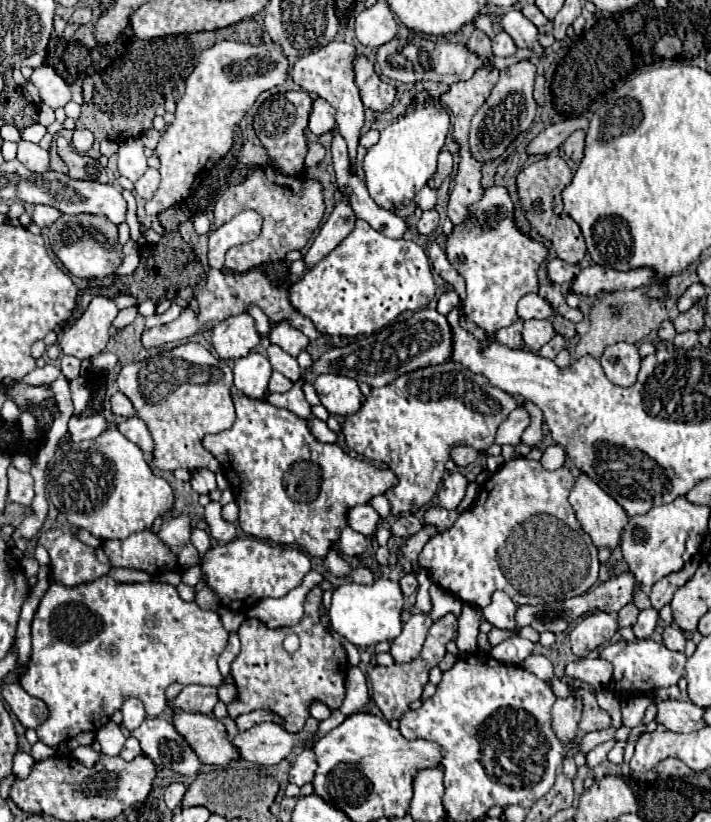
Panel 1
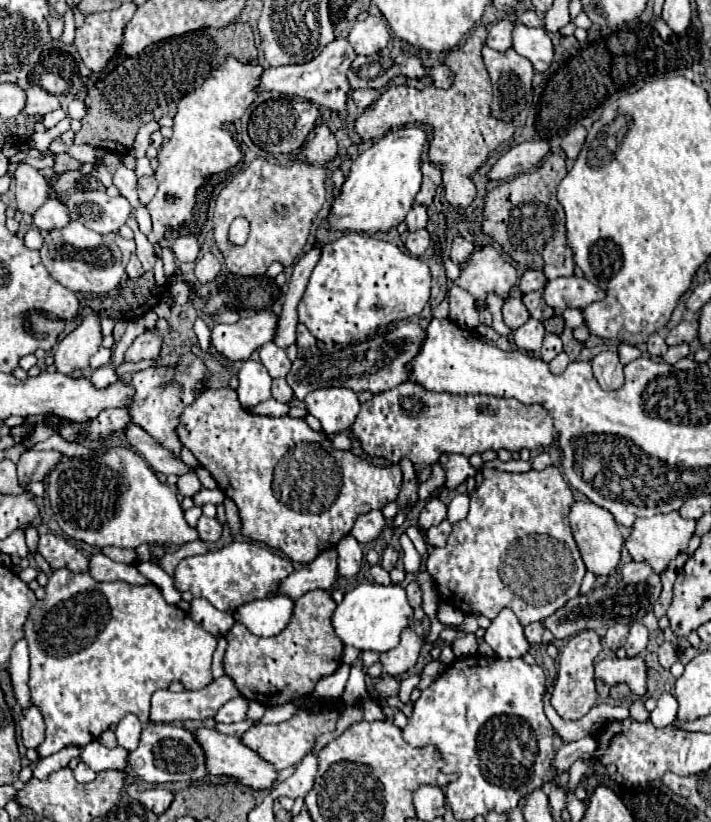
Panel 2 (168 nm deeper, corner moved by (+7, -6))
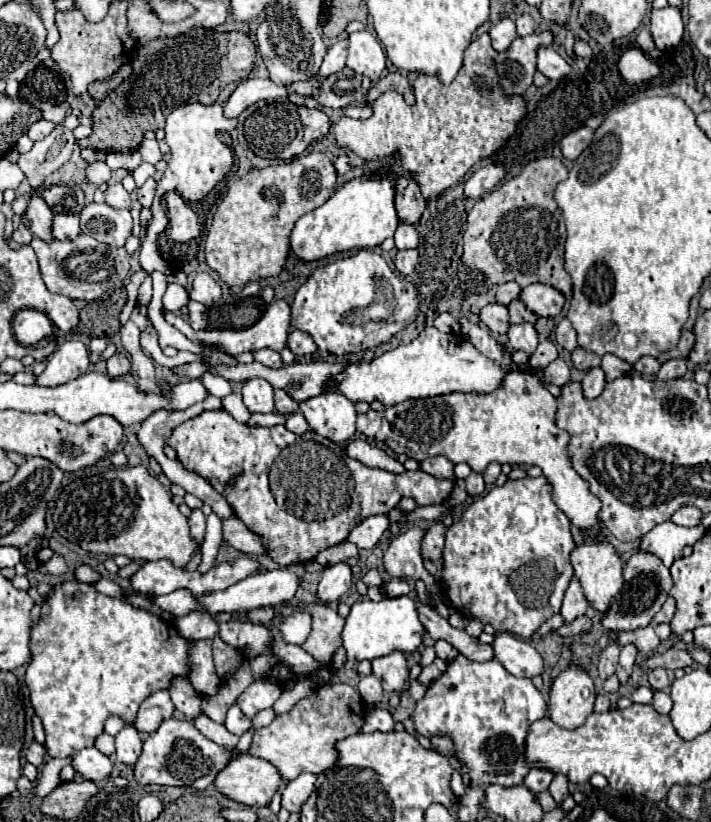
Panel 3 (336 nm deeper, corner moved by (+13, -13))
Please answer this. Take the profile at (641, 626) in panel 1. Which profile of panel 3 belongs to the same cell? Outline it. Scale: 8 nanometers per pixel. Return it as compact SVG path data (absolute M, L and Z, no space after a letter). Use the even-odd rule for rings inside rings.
M625 645L621 649L621 655L619 655L619 663L617 663L617 671L615 675L619 677L619 683L627 683L631 673L633 673L633 665L635 665L635 657L637 657L637 649L635 645Z

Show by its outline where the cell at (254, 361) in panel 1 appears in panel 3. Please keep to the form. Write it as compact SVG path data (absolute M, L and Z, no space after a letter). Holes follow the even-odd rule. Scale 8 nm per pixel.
M249 379L243 385L243 403L251 413L275 413L273 387L265 379Z

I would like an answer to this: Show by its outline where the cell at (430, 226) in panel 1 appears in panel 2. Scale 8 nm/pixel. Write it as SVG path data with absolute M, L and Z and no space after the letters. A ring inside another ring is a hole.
M425 228L409 232L405 238L405 246L409 250L409 254L413 256L421 256L427 248L429 248L429 232Z

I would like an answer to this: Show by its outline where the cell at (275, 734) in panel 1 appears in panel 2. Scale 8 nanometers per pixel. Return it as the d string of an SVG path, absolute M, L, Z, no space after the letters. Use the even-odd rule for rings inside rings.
M323 706L323 710L299 710L299 714L295 714L291 720L287 722L281 722L281 724L259 724L259 726L253 726L249 728L243 736L241 736L241 742L251 748L253 752L257 752L265 762L269 762L277 772L291 766L291 764L297 764L303 754L307 754L307 750L313 750L313 744L315 744L315 738L321 736L323 732L331 732L335 730L335 724L337 724L337 718L339 718L339 710L337 706Z

